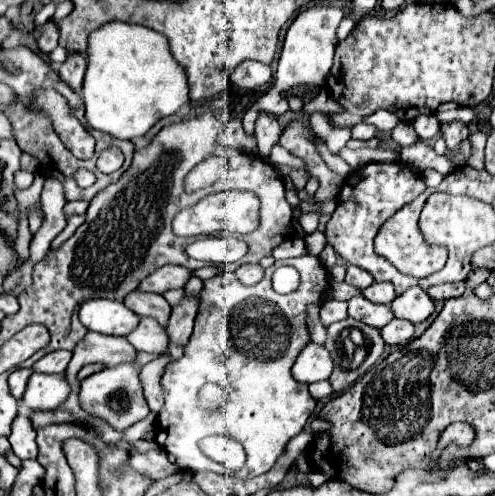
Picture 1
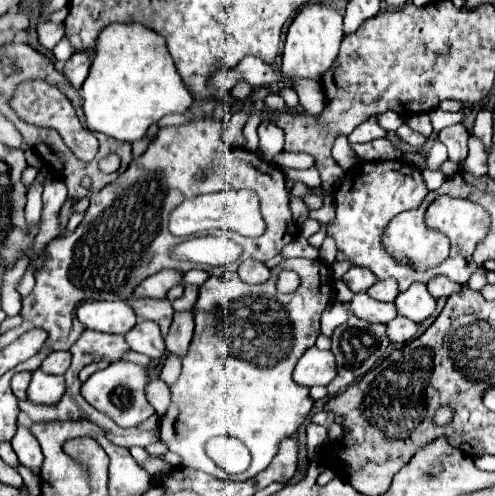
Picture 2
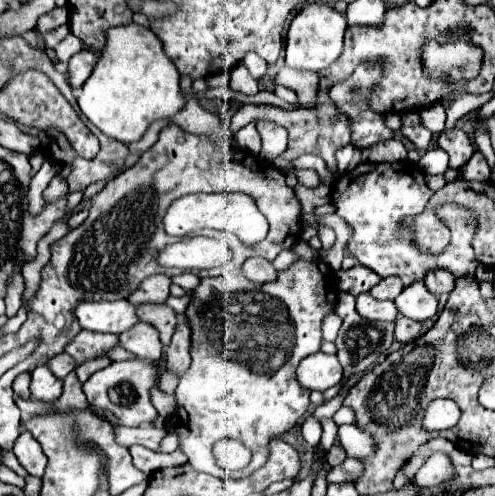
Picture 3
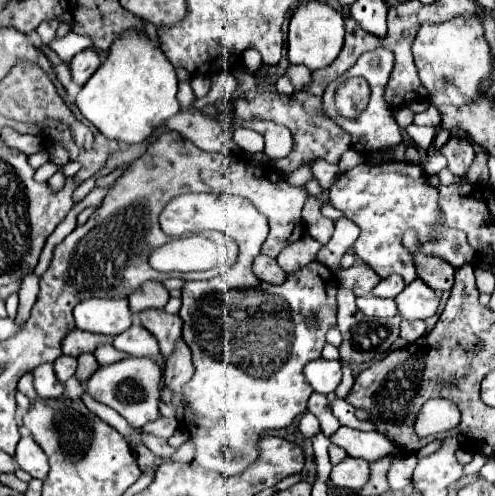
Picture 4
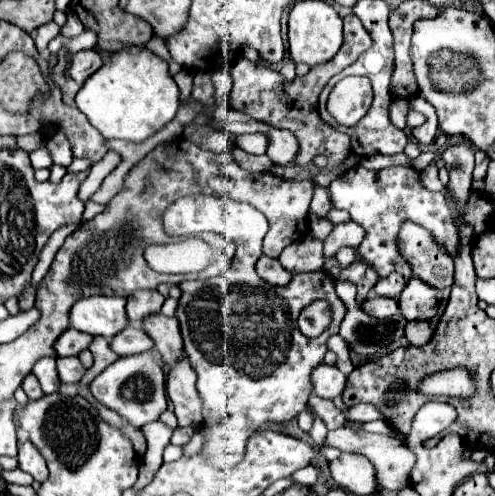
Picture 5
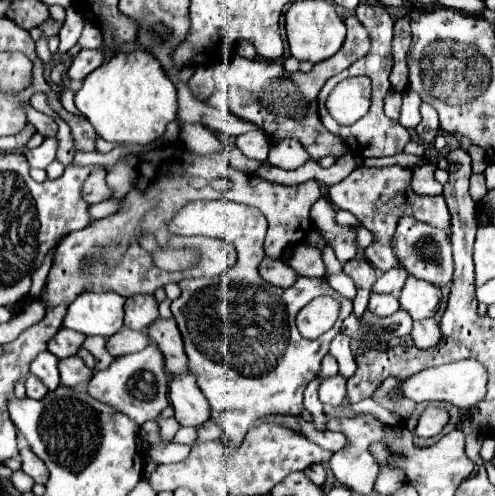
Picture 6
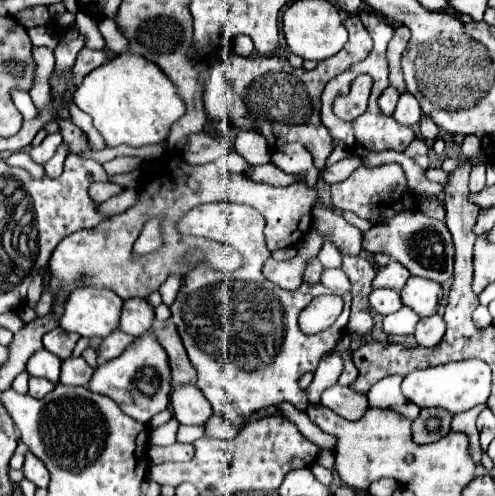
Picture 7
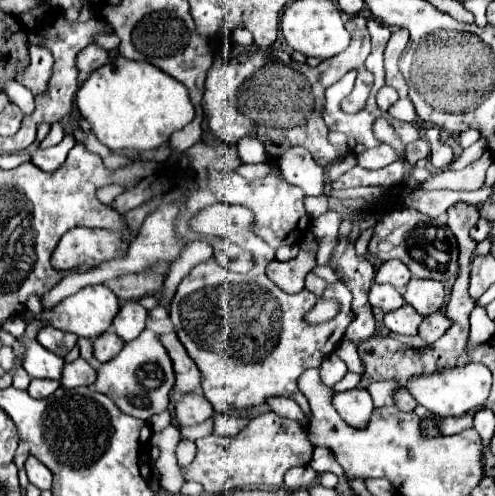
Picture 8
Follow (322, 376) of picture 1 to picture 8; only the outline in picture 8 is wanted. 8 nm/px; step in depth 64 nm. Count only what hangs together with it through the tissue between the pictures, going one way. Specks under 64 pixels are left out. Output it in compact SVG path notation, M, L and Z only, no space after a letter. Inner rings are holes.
M352 388L344 392L332 392L332 404L336 412L354 428L364 428L368 424L368 416L374 410L372 398L364 388Z

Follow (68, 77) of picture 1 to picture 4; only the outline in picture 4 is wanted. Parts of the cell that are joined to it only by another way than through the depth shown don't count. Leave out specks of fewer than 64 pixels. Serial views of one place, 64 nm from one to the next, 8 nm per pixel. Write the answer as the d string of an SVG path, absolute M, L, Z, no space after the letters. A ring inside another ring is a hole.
M86 48L84 52L76 54L72 60L70 60L70 72L72 72L72 80L82 86L94 72L96 68L100 66L100 56L96 54L94 48Z

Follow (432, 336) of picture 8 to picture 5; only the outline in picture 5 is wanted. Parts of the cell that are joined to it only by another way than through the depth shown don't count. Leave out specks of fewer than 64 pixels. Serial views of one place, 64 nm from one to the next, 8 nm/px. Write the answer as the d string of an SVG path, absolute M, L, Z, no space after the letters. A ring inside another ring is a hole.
M412 320L412 322L406 322L406 328L404 328L404 336L410 344L414 346L424 346L428 344L428 340L432 340L432 334L434 330L430 328L430 322L426 320Z

